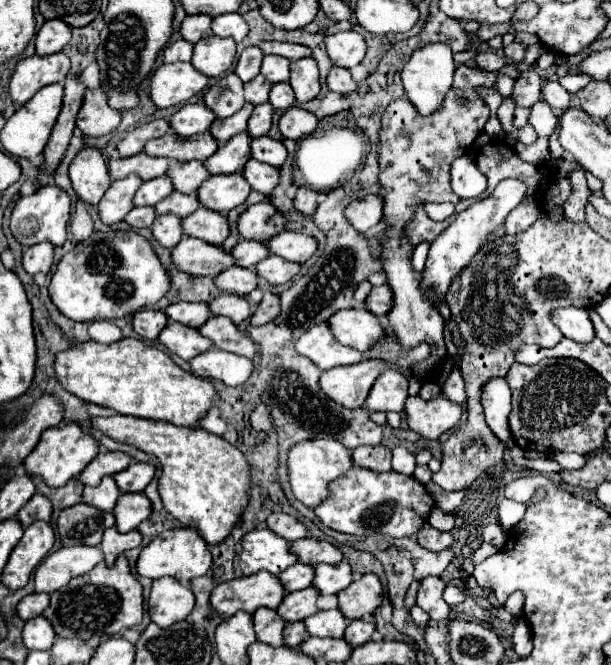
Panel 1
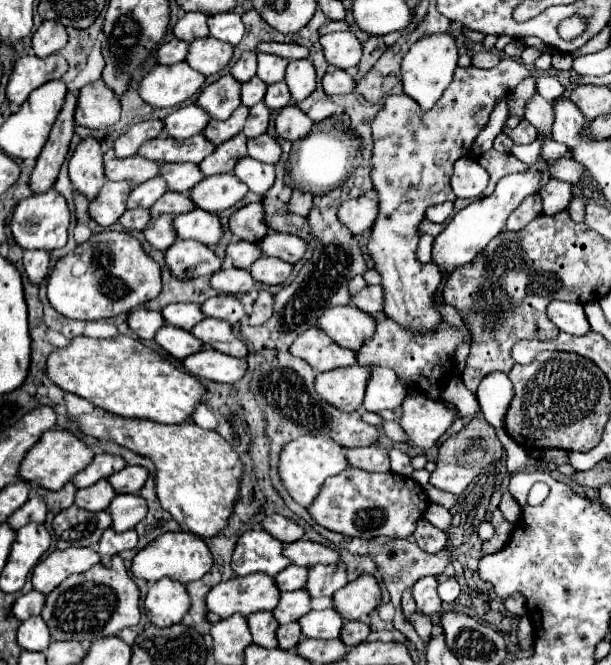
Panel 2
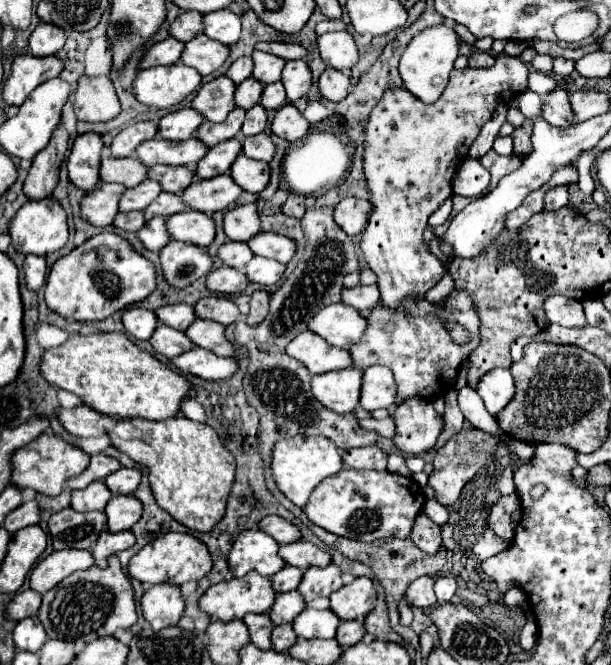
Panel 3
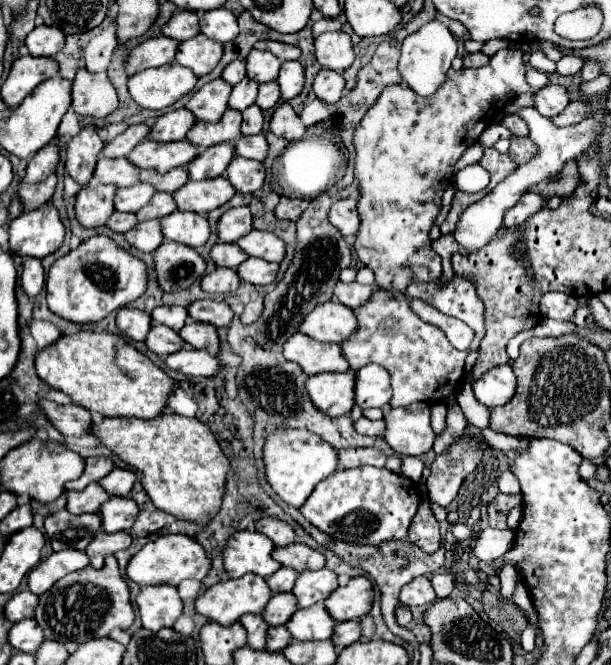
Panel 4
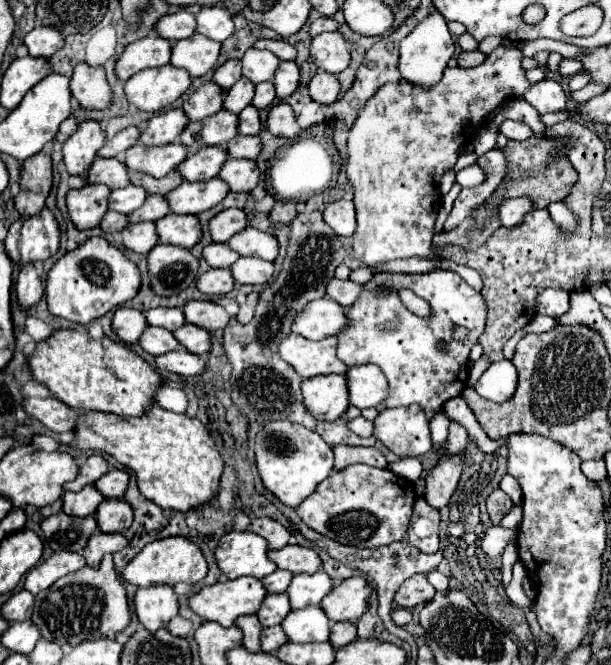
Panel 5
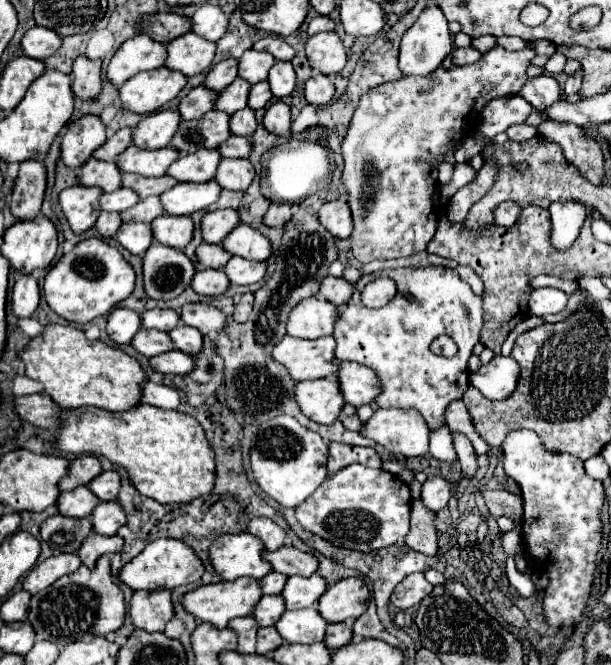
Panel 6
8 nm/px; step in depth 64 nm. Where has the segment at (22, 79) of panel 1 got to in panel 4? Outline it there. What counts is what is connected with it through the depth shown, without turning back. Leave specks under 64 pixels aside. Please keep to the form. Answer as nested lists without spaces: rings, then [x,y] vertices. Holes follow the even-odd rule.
[[[20,56],[14,60],[8,78],[2,84],[2,100],[8,108],[20,106],[20,102],[44,80],[58,74],[58,64],[52,58]]]

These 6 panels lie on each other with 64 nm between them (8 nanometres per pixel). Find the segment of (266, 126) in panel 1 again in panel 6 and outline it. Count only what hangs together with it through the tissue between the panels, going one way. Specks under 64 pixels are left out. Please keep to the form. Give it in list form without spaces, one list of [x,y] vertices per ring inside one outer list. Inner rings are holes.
[[[244,108],[240,112],[234,112],[230,116],[230,128],[232,128],[232,134],[236,136],[252,136],[254,130],[256,130],[256,118],[254,118],[254,110],[250,108]]]

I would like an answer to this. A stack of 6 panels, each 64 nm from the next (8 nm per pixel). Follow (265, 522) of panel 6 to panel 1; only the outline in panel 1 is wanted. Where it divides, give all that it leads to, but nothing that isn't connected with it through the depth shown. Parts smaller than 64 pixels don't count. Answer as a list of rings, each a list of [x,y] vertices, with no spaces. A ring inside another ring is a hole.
[[[276,512],[276,514],[268,516],[266,526],[268,526],[274,534],[282,536],[282,538],[288,540],[288,542],[294,542],[294,540],[300,540],[300,538],[306,538],[306,536],[308,536],[306,526],[304,526],[302,522],[298,522],[294,516],[288,516],[288,514],[284,514],[284,512]]]

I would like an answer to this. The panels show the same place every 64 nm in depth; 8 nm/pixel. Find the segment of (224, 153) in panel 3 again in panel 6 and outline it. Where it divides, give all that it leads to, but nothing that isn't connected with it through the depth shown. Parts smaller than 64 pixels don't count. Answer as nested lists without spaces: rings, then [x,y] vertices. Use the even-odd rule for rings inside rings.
[[[200,148],[198,152],[180,156],[176,162],[172,162],[168,168],[168,176],[179,182],[208,182],[214,178],[218,164],[220,164],[220,154],[216,150]]]

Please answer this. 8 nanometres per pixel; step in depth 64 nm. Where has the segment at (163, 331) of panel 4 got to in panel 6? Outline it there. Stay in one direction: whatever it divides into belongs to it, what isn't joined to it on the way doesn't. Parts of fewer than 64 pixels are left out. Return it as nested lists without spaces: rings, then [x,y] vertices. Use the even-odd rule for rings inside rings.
[[[140,328],[140,332],[136,332],[136,336],[132,338],[130,346],[132,346],[138,354],[142,354],[142,356],[146,356],[146,358],[158,356],[158,354],[168,352],[168,350],[174,348],[172,340],[168,340],[168,334],[158,332],[158,330],[156,330],[156,332],[154,332],[154,330],[144,330],[144,328]]]

